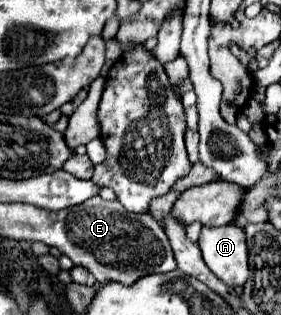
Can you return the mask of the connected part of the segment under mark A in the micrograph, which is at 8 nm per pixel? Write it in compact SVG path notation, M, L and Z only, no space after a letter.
M202 227L198 245L210 271L226 285L244 285L248 279L248 249L242 227Z

